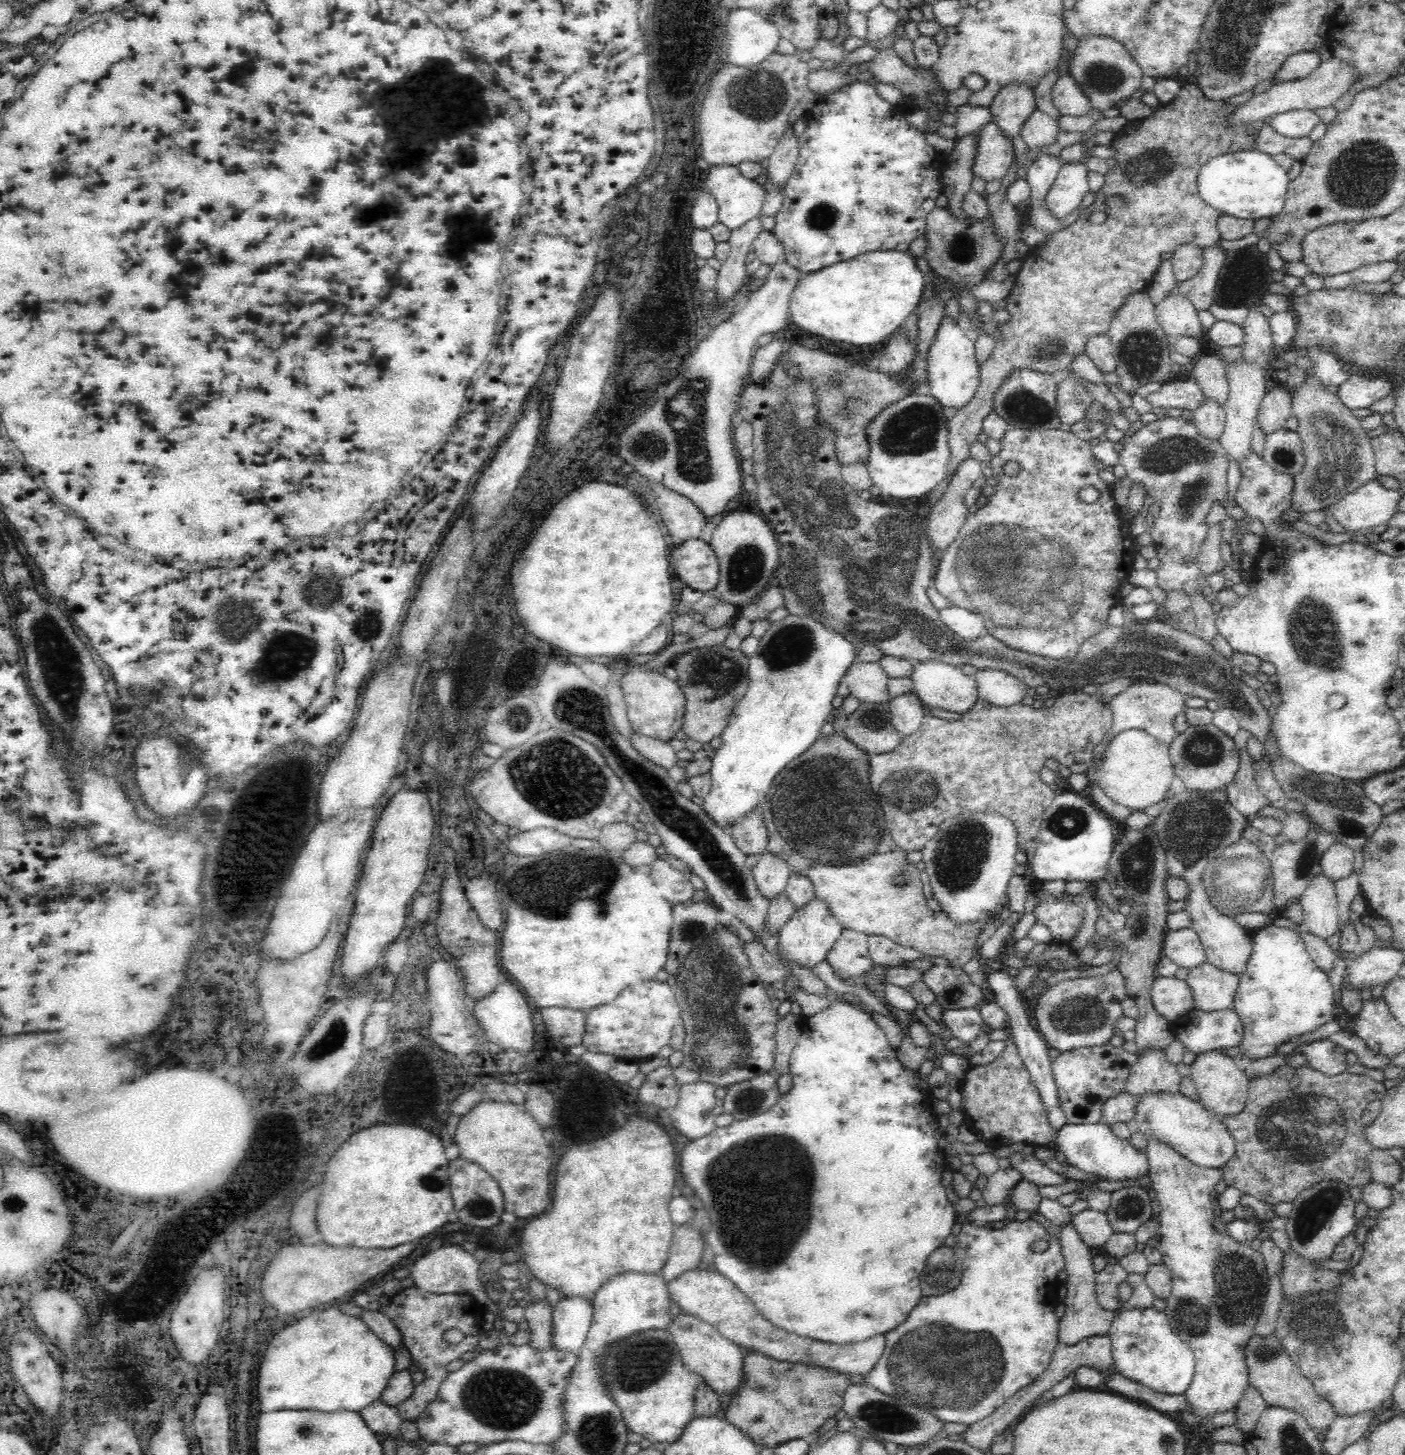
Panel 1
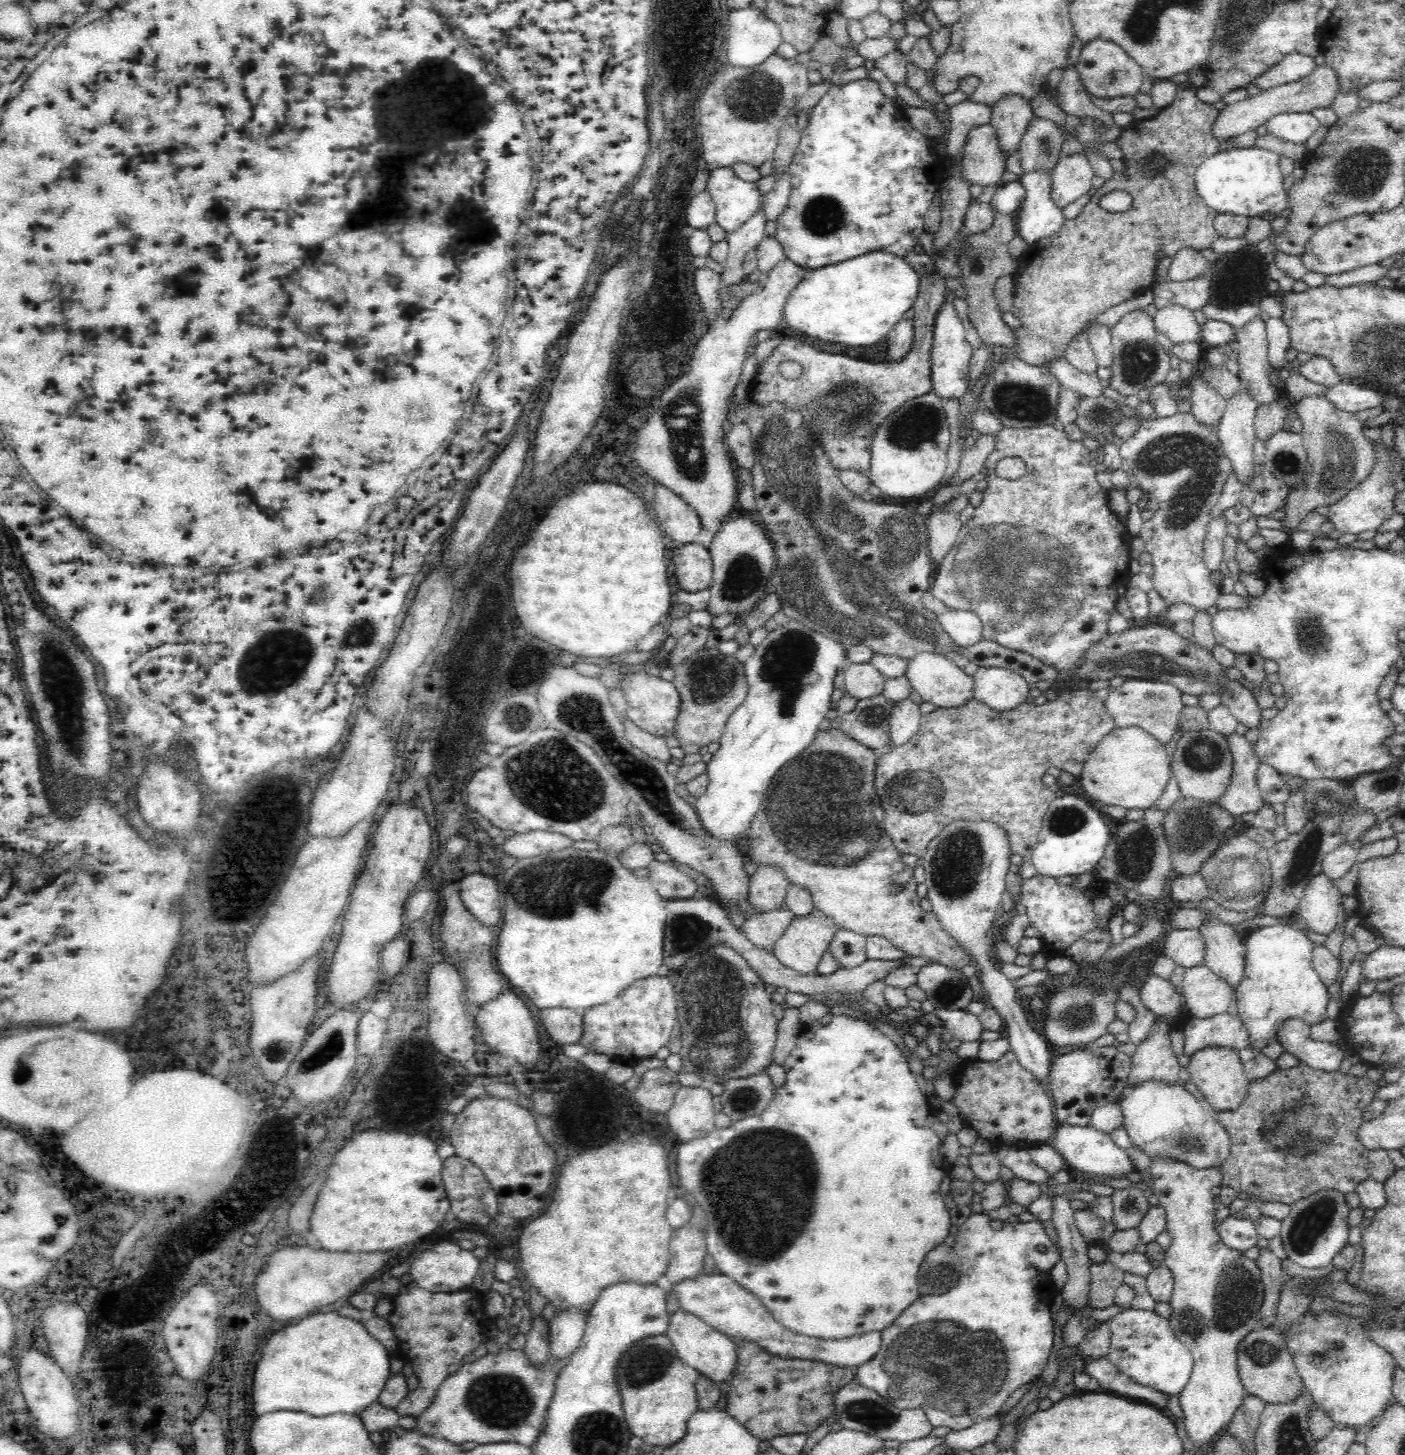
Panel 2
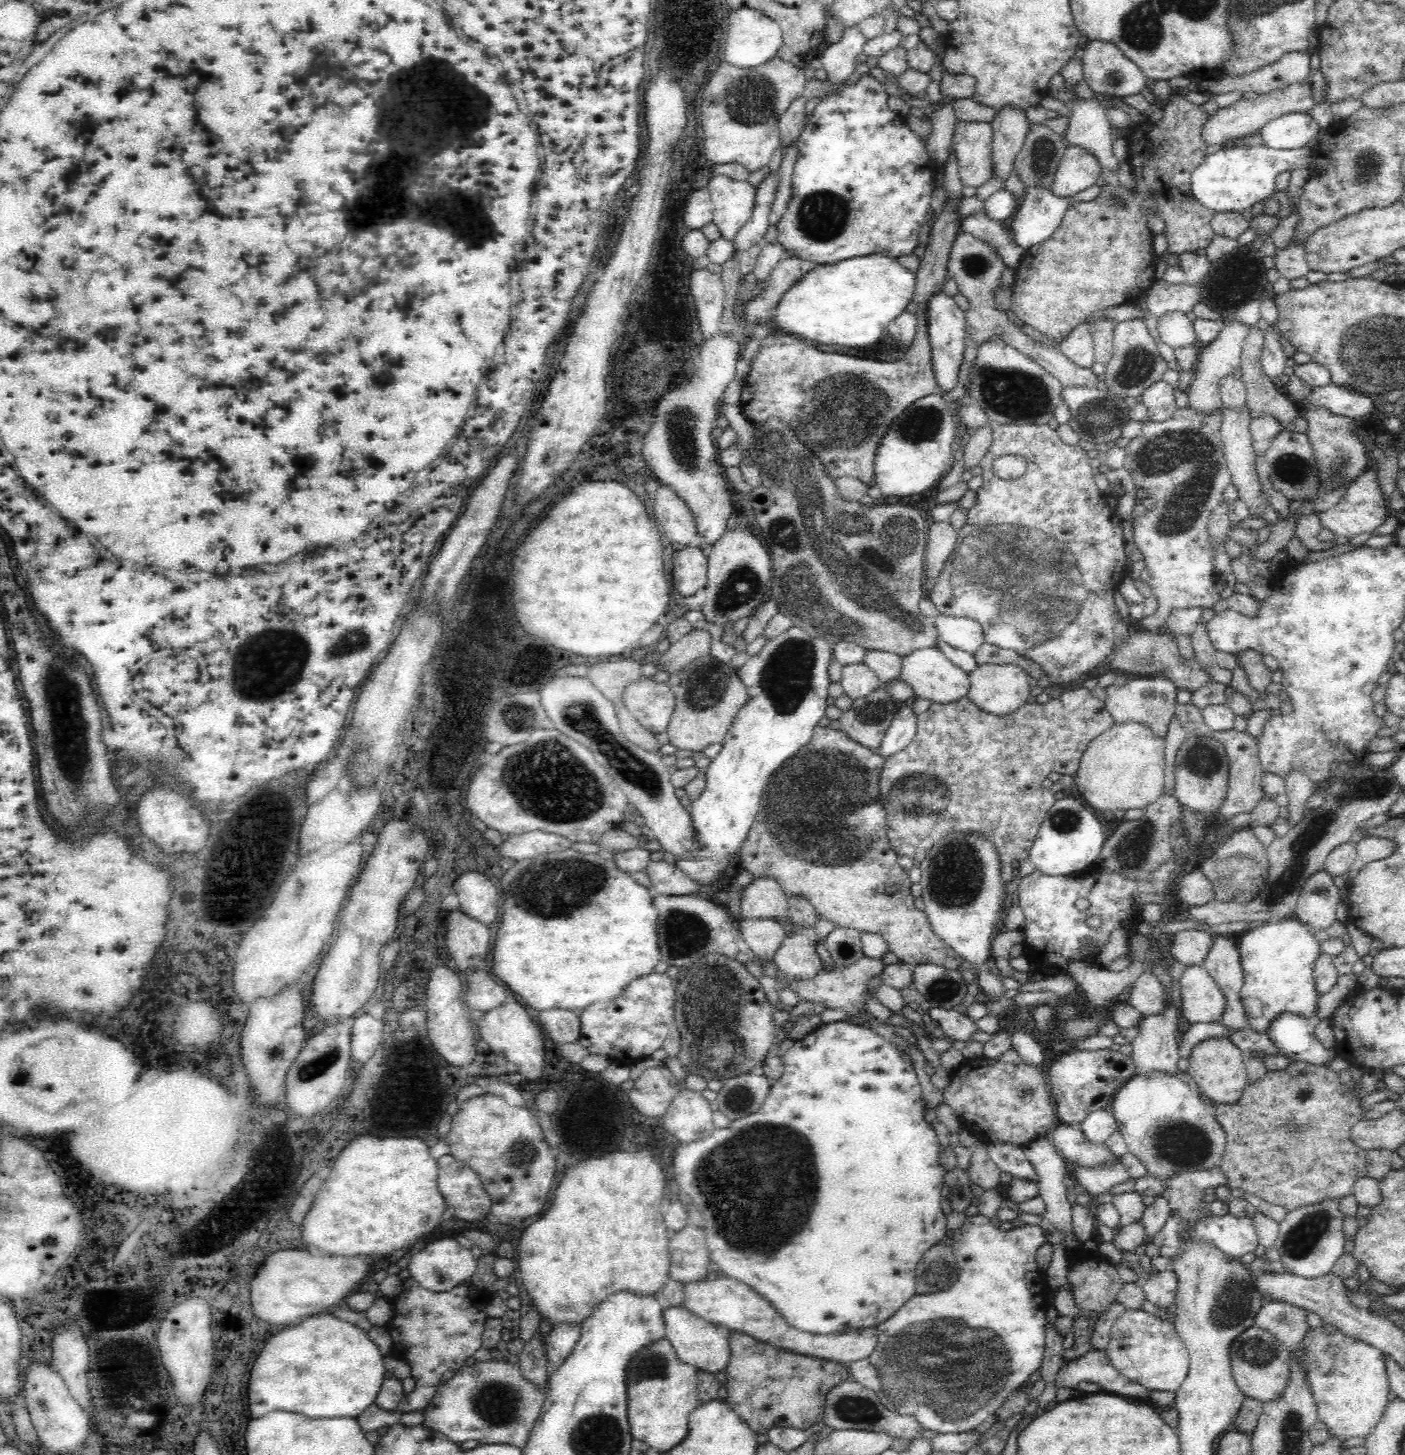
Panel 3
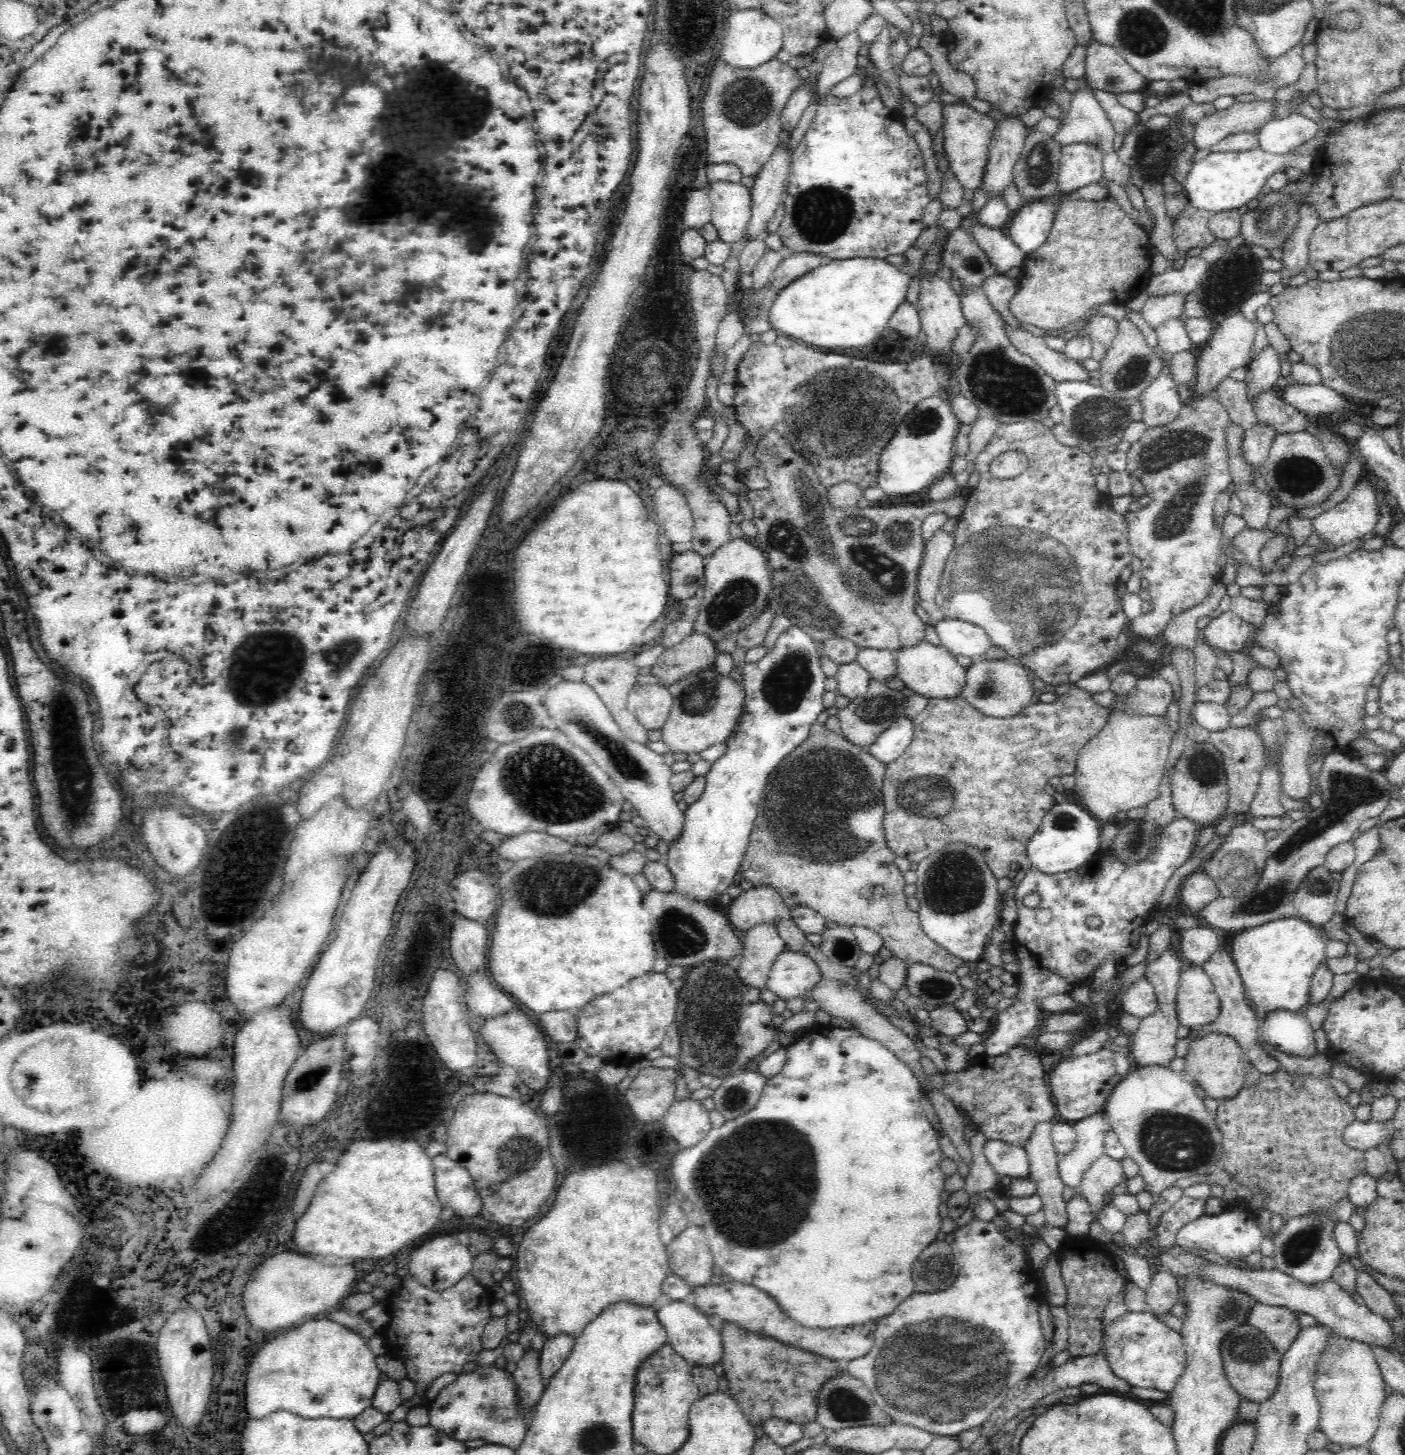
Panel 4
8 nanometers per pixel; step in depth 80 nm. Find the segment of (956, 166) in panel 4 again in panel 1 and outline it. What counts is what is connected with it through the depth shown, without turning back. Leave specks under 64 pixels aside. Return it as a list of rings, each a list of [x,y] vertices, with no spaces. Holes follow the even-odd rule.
[[[990,122],[976,132],[976,156],[972,160],[972,176],[986,183],[1002,180],[1014,160],[1012,141]]]

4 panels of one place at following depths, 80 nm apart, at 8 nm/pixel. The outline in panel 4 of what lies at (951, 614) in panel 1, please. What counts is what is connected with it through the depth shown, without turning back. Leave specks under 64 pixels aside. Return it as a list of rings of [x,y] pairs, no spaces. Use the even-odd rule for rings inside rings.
[[[946,617],[934,623],[940,644],[954,656],[982,658],[992,646],[986,631],[974,623]]]

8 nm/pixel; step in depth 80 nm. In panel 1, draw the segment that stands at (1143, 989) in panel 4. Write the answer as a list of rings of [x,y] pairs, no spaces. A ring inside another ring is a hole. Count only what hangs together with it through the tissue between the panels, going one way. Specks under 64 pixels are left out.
[[[1156,977],[1150,990],[1150,1001],[1169,1023],[1193,1010],[1193,997],[1188,986],[1184,980],[1175,977]]]

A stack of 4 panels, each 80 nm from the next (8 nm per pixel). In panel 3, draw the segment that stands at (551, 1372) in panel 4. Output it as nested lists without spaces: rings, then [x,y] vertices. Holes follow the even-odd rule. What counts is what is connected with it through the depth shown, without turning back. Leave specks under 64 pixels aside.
[[[560,1323],[551,1328],[544,1342],[544,1353],[546,1362],[552,1368],[558,1368],[568,1358],[580,1338],[580,1330],[580,1325],[568,1325],[568,1323]]]

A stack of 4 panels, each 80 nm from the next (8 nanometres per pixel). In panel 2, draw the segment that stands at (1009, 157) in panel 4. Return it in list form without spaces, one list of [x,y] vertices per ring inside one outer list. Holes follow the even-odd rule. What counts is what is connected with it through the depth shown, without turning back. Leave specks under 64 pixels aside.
[[[1008,95],[992,106],[991,122],[998,147],[1007,158],[1019,148],[1020,141],[1033,120],[1028,100],[1018,95]]]

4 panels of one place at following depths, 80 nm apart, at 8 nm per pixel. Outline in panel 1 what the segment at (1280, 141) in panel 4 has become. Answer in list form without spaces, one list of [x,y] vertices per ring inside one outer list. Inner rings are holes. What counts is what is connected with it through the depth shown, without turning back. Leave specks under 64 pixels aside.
[[[1296,110],[1275,115],[1269,123],[1282,136],[1304,138],[1310,136],[1310,132],[1320,121],[1312,110]]]

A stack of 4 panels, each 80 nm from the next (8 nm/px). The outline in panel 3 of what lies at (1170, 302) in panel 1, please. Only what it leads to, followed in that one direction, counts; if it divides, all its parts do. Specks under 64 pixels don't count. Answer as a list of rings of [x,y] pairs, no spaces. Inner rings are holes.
[[[1174,311],[1164,313],[1158,319],[1157,330],[1160,340],[1174,350],[1188,345],[1196,345],[1192,320],[1188,319],[1186,313]]]

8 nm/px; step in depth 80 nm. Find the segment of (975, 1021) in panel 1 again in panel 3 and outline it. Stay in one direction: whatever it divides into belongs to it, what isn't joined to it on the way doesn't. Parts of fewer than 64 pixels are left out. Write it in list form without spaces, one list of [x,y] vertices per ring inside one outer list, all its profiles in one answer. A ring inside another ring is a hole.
[[[940,1007],[928,1009],[926,1011],[927,1020],[937,1022],[943,1032],[952,1040],[968,1041],[970,1034],[976,1032],[976,1023],[964,1014],[958,1013],[955,1008],[950,1010]]]

